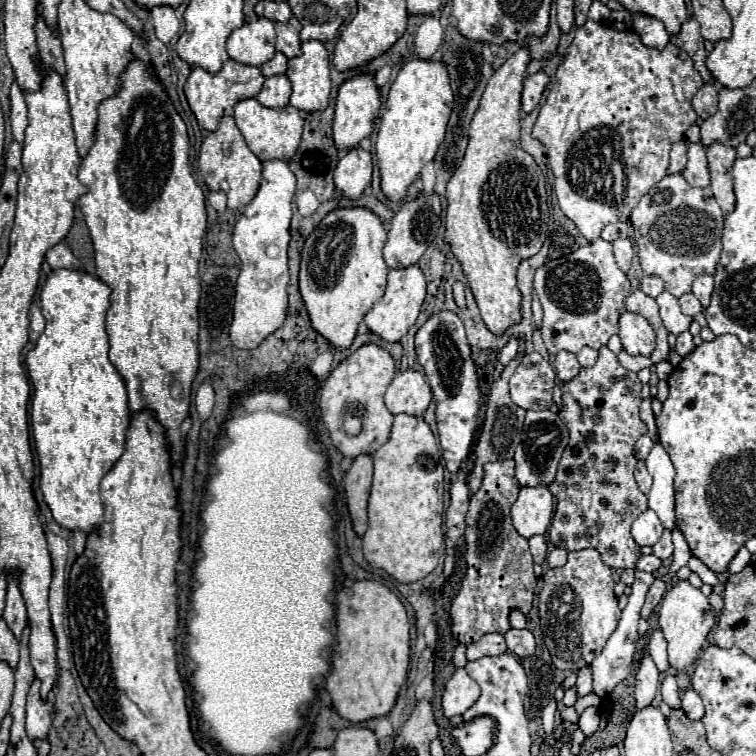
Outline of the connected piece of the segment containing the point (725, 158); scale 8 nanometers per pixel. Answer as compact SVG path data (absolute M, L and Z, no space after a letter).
M708 146L708 166L710 166L710 176L712 176L710 188L724 214L730 214L736 204L734 190L732 190L734 160L736 160L736 148Z

